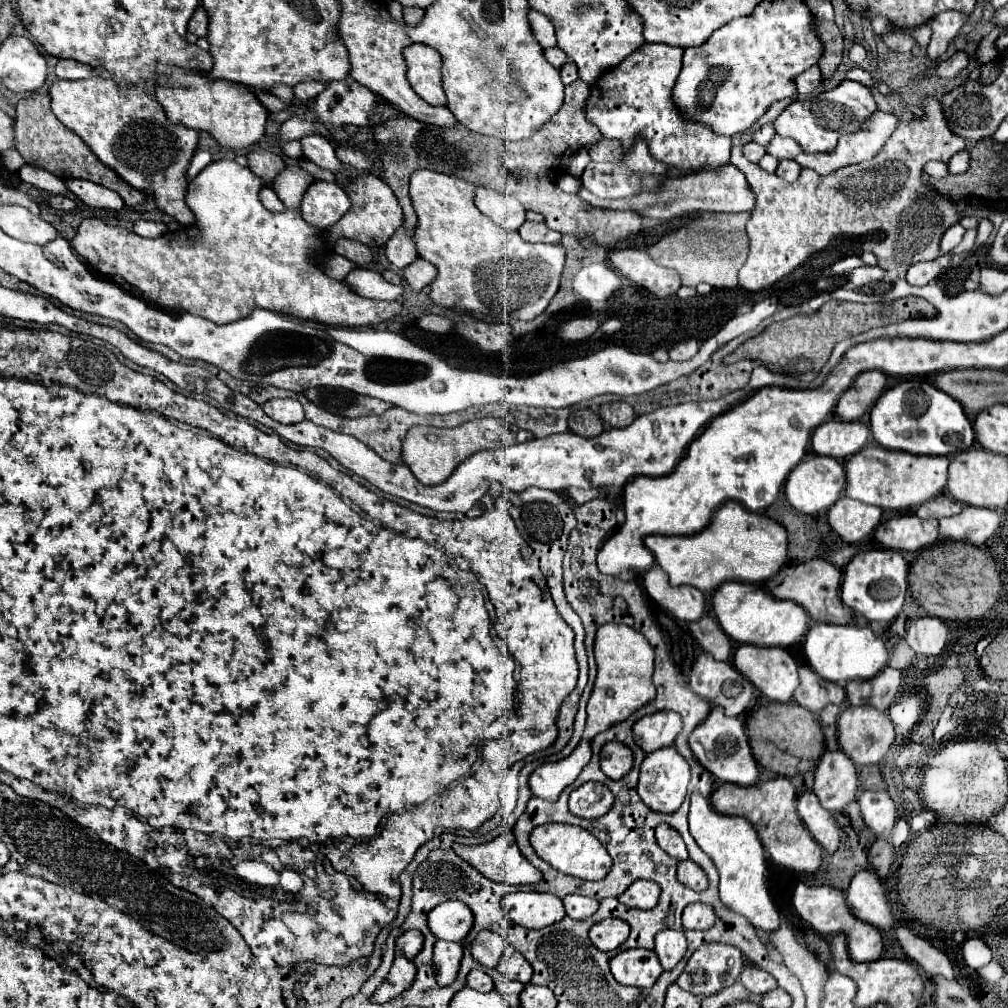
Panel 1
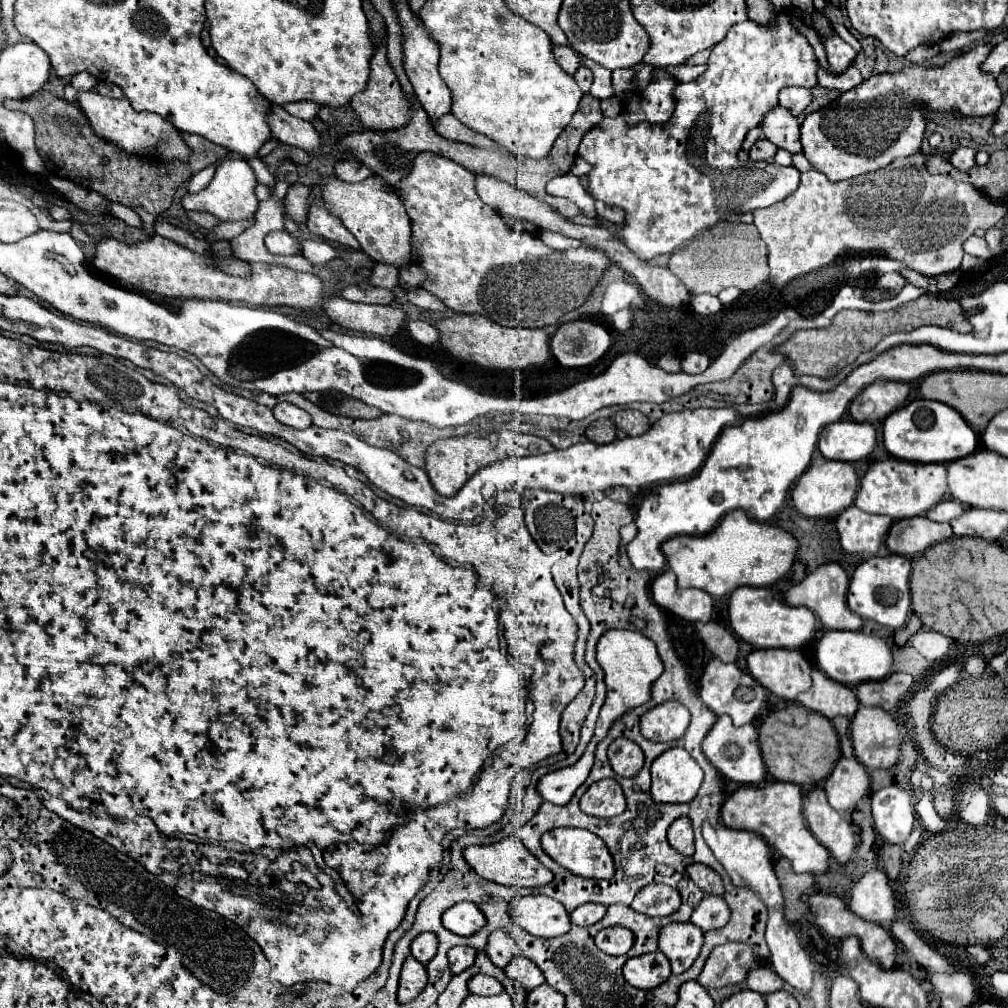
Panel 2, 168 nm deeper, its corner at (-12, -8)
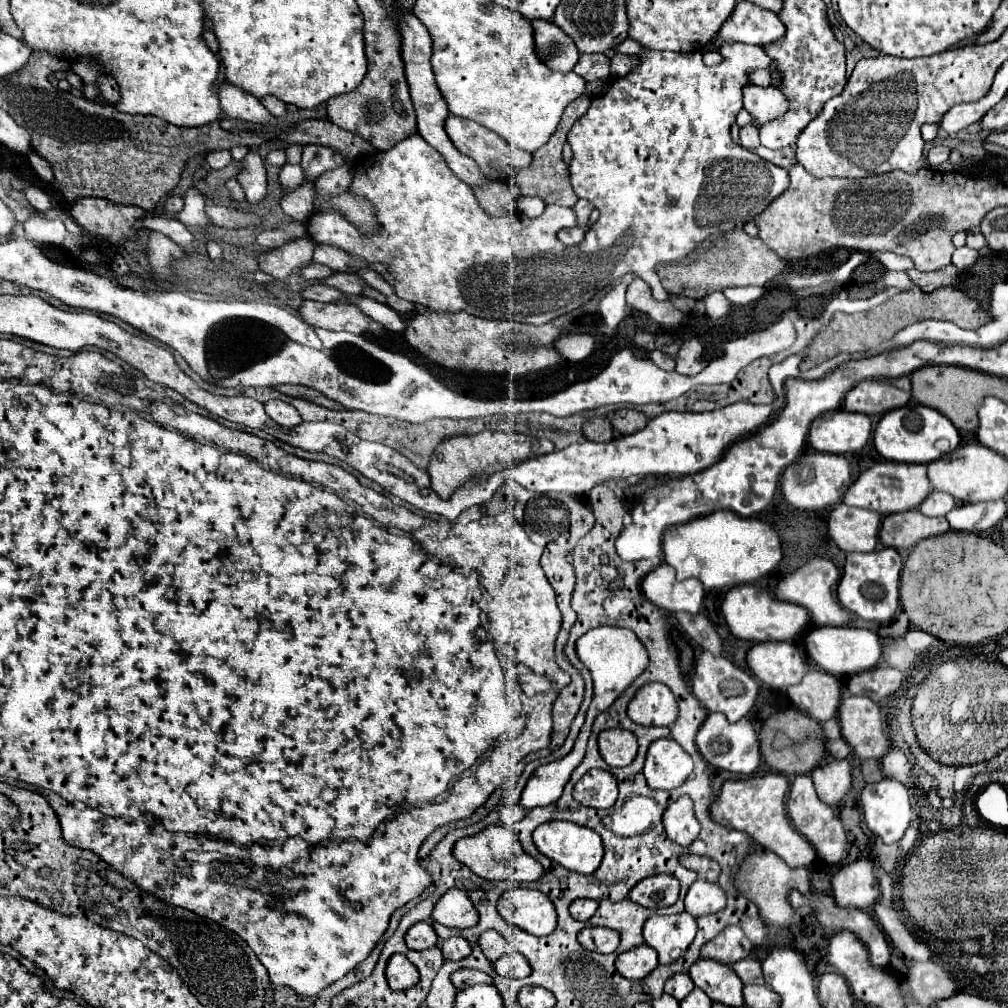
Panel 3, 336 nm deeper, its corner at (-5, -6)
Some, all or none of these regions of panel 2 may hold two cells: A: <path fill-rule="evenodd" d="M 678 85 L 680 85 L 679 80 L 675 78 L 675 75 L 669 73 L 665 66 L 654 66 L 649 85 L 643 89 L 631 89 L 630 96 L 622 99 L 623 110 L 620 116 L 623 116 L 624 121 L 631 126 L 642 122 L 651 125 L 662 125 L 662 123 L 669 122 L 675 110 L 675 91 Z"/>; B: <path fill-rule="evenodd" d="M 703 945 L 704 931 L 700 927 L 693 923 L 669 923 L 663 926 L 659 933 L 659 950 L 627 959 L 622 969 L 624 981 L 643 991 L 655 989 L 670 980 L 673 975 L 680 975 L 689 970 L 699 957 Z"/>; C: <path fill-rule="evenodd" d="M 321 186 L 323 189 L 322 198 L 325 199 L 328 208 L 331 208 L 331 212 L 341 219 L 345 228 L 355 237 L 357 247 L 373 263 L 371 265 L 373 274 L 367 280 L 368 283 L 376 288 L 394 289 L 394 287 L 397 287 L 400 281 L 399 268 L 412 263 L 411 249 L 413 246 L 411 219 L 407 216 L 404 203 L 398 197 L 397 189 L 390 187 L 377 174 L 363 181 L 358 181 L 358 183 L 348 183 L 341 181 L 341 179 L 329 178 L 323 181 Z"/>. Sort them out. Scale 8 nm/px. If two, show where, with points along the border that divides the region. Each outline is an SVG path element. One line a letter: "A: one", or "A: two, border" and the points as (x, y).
A: one
B: two, border (659, 950), (668, 960), (670, 971), (673, 974)
C: two, border (373, 264), (382, 262), (394, 264), (398, 268)

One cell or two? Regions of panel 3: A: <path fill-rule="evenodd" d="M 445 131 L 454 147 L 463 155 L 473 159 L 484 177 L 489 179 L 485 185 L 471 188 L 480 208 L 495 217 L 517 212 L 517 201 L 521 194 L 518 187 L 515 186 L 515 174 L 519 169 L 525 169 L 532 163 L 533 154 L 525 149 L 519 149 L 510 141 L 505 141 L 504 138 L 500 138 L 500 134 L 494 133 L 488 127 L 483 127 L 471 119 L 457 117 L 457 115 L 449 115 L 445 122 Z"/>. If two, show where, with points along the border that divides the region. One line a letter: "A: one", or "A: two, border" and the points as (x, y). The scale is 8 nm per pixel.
A: two, border (489, 180), (502, 182), (514, 184)

